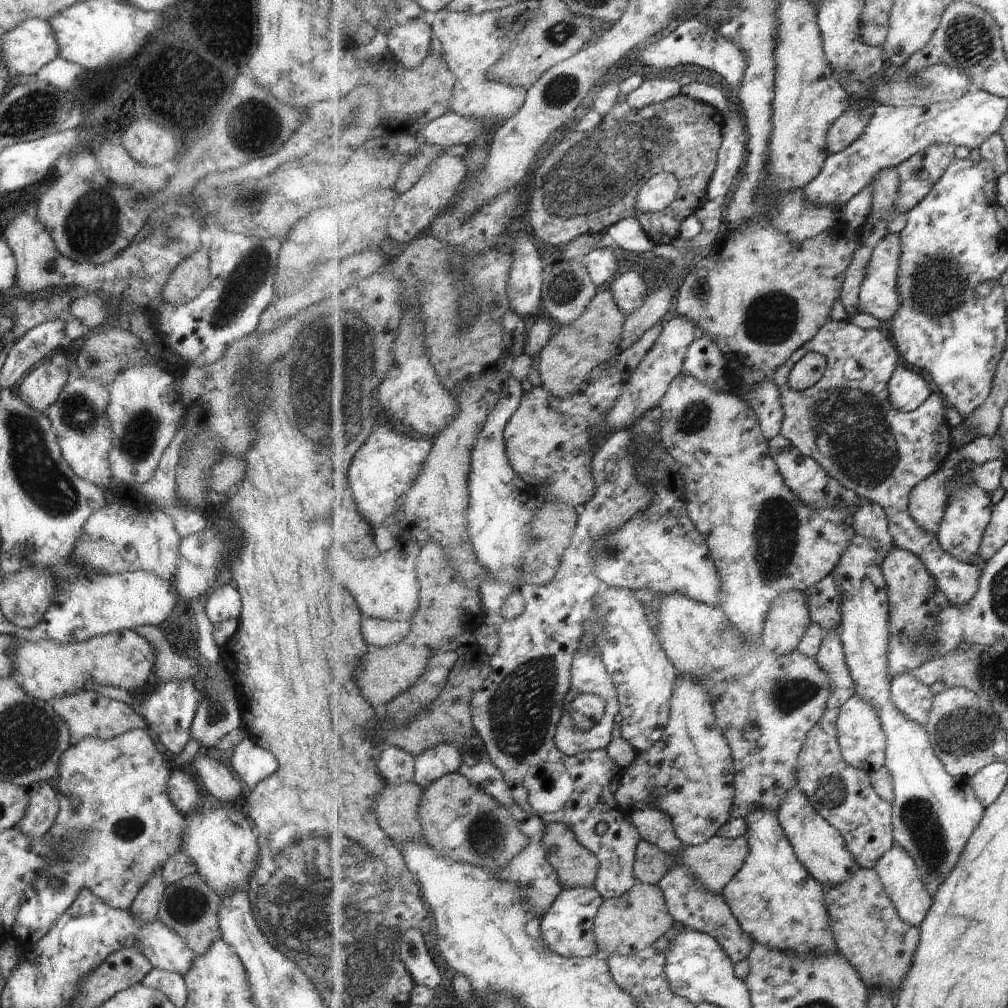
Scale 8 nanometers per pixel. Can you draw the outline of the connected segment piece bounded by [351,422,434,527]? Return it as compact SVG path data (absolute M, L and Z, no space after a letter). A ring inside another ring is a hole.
M380 422L375 434L359 450L359 458L354 459L355 466L351 466L351 486L365 520L377 527L398 513L397 502L410 494L415 482L419 481L431 450L434 450L433 440L411 438L403 432L396 432L389 423Z

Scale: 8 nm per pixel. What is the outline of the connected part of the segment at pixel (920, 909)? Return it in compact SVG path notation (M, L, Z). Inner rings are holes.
M896 845L879 860L875 870L882 879L887 895L890 896L891 901L895 904L901 919L905 920L907 924L911 924L911 926L920 927L927 914L931 912L934 900L930 896L930 891L927 890L926 883L923 882L922 874L919 871L918 864L915 863L915 858L905 848Z

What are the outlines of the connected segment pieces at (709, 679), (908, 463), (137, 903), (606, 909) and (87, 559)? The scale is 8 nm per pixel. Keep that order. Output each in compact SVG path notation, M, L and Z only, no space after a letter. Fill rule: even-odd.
M683 592L659 593L659 600L661 602L653 606L653 613L663 649L678 673L695 674L695 678L709 688L715 701L719 727L732 749L735 770L738 771L732 817L745 819L748 813L761 808L778 813L787 792L798 784L798 758L807 734L826 717L830 709L830 700L835 692L835 686L831 686L831 676L819 664L818 656L806 656L798 650L789 656L778 656L767 650L762 641L759 646L745 644L727 620L727 614L719 607L697 602Z
M831 320L819 330L819 334L807 345L791 354L791 358L771 374L770 380L779 388L781 404L784 410L784 420L781 426L781 435L785 436L794 446L807 457L813 458L819 466L845 488L853 490L862 501L877 502L885 508L890 523L890 532L894 536L896 546L902 550L909 550L917 554L930 571L937 578L936 587L946 603L953 606L962 606L975 598L979 593L979 578L982 578L982 570L977 564L963 562L949 552L943 550L943 546L933 533L923 530L910 514L910 495L914 489L921 485L923 480L930 478L946 462L947 456L956 449L954 439L951 438L951 427L947 422L947 401L940 393L932 394L928 401L920 408L912 412L895 410L891 402L890 381L897 369L900 352L891 344L891 340L879 332L877 328L864 330L848 320L838 322ZM817 352L823 354L828 361L824 378L819 380L812 389L793 390L789 384L789 376L797 362L809 354ZM847 360L855 360L859 363L859 380L851 380L845 374Z
M161 867L157 868L147 881L139 888L139 893L135 894L133 903L129 906L131 914L135 914L135 918L143 920L152 920L157 918L157 906L160 897L165 888L163 878L161 877Z
M637 884L622 897L607 899L595 920L595 941L599 950L596 956L607 958L607 954L635 954L645 951L660 940L676 924L666 898L658 885Z
M104 504L94 508L83 522L68 561L72 567L87 572L87 575L93 572L104 575L145 570L170 581L179 564L179 542L173 520L161 510L151 508L149 512L139 512L127 504Z

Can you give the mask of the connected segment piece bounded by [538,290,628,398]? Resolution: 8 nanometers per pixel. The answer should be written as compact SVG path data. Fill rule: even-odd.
M610 290L599 291L585 314L569 326L557 327L546 349L539 354L541 386L557 398L579 393L595 369L620 354L627 318L628 315L619 309Z

